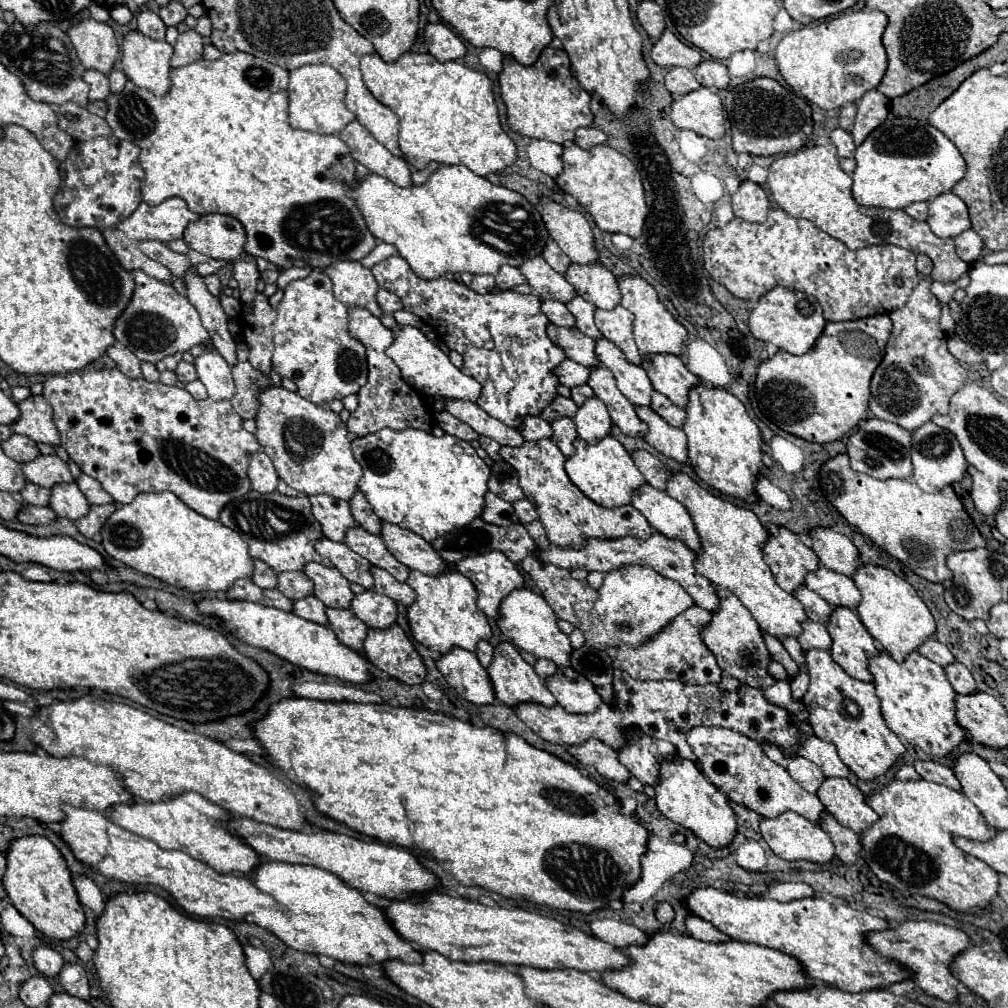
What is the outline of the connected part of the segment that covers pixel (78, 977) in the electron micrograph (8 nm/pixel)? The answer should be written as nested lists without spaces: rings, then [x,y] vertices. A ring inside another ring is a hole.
[[[65,964],[59,974],[59,982],[67,994],[83,1000],[89,998],[89,982],[81,964]]]

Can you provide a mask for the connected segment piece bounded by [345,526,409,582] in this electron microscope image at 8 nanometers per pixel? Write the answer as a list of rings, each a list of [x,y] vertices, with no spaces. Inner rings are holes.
[[[357,526],[357,528],[351,528],[351,530],[347,532],[345,544],[347,544],[353,552],[357,552],[359,556],[367,558],[373,566],[385,568],[395,580],[399,580],[399,582],[405,582],[405,580],[407,580],[409,568],[407,568],[405,564],[401,564],[401,562],[387,550],[385,542],[383,542],[379,536],[375,536],[375,534],[371,534],[371,532],[363,530],[361,526]]]

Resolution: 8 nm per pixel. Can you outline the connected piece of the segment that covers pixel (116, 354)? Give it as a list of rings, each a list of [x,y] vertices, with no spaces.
[[[111,346],[107,350],[107,354],[111,356],[111,360],[117,362],[119,370],[125,376],[129,376],[129,378],[143,378],[143,374],[141,374],[141,362],[139,362],[139,358],[131,350],[127,350],[123,346],[119,346],[119,348],[117,346]]]

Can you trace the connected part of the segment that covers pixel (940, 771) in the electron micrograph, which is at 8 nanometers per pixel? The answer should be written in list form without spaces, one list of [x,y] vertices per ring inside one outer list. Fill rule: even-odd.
[[[917,760],[913,766],[921,774],[923,780],[929,780],[929,782],[935,782],[935,784],[943,784],[943,786],[949,786],[949,788],[961,792],[961,784],[955,778],[955,774],[953,774],[951,768],[939,764],[939,762],[931,762],[931,760],[927,760],[927,762]]]

